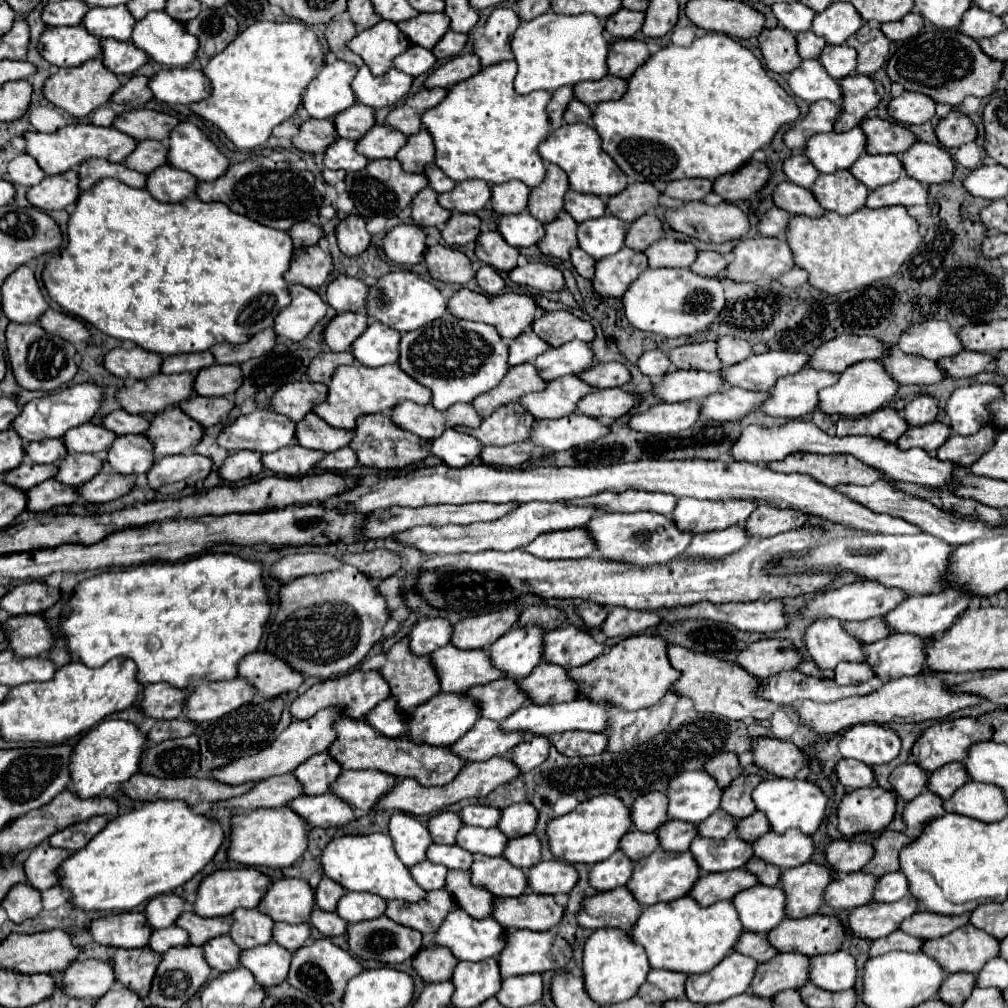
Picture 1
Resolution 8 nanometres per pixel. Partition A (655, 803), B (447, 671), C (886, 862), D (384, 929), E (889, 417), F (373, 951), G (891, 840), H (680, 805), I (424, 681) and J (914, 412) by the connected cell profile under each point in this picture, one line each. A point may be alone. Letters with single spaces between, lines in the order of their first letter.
A
B
C G
D F
E
H
I
J

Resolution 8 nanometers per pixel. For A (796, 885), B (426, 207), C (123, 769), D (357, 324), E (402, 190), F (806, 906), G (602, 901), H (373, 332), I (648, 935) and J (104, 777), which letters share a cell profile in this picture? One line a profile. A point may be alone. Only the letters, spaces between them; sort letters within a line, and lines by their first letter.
A F
B
C J
D
E
G
H
I

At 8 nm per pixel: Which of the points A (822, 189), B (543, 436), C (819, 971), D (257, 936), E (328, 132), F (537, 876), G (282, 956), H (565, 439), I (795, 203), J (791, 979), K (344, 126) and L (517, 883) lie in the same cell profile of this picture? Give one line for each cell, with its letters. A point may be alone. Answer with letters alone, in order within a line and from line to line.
A
B H
C
D
E
F
G
I
J
K
L

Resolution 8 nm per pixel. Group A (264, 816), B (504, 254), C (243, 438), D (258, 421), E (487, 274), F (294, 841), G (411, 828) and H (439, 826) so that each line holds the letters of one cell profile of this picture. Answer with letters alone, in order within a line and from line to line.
A F
B
C D
E
G
H

